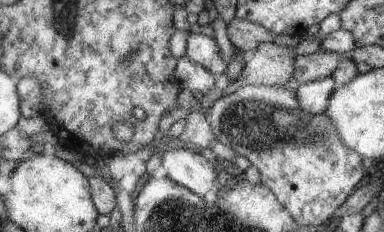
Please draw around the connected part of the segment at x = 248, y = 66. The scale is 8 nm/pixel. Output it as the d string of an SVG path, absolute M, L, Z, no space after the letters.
M260 43L258 48L245 58L245 66L241 71L244 79L234 84L234 90L246 85L265 87L295 85L293 78L295 56L292 48L276 43Z

